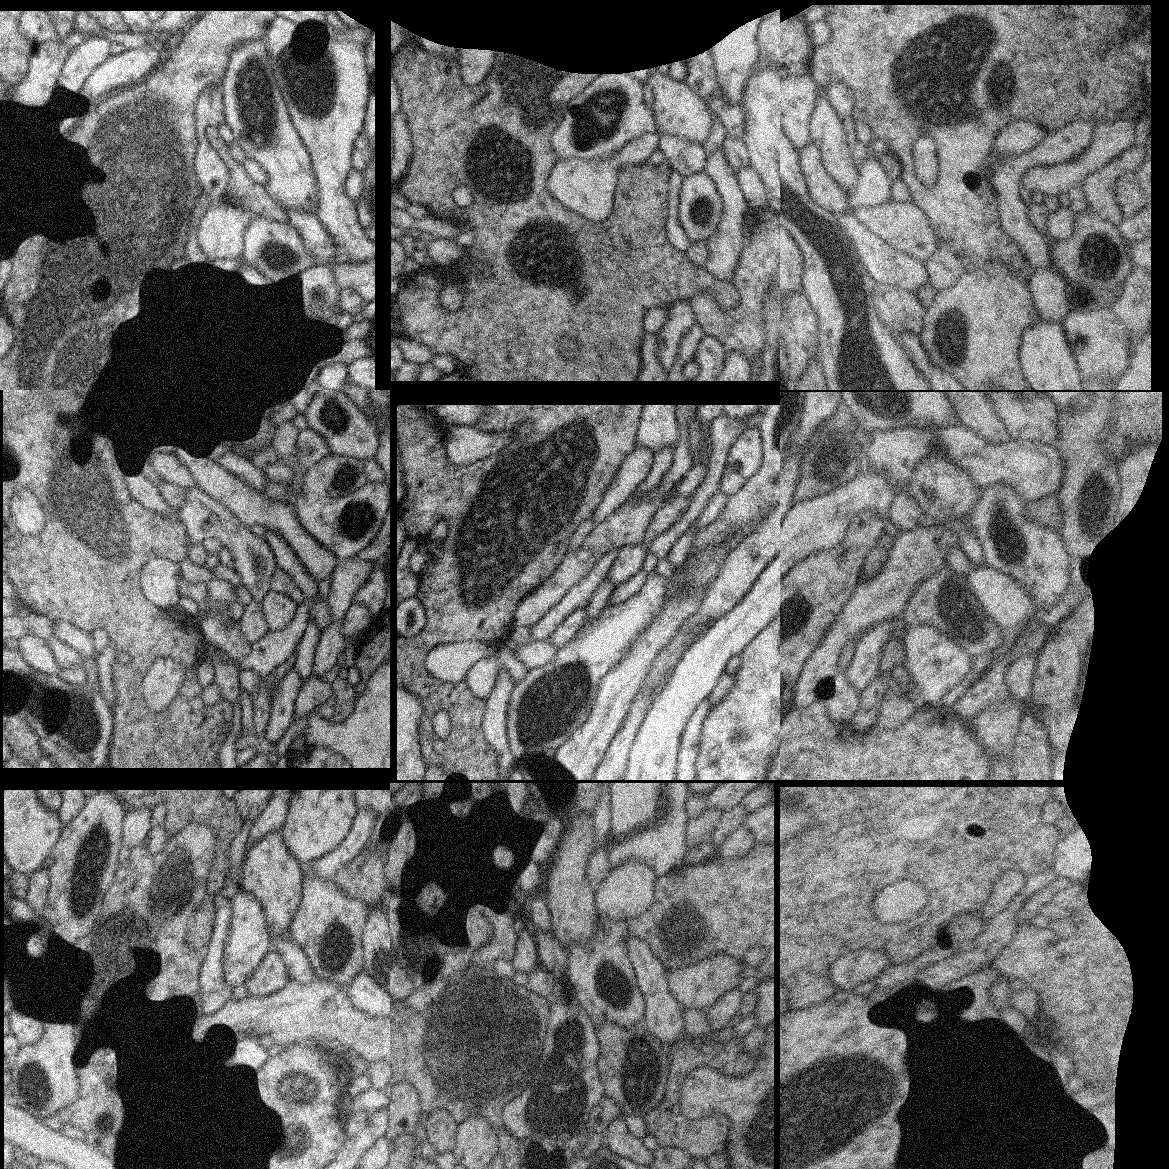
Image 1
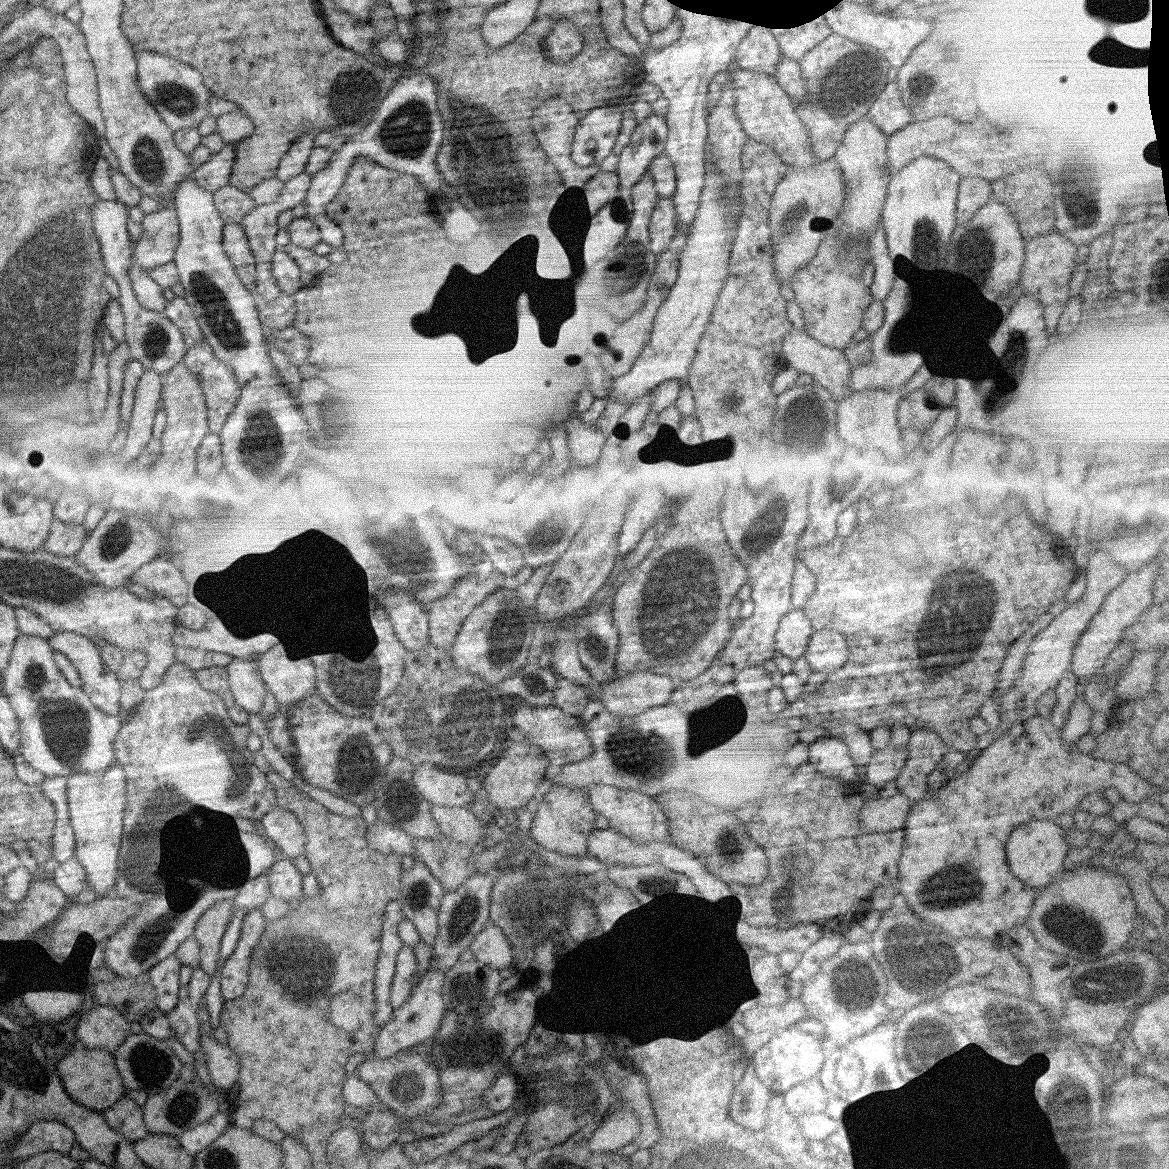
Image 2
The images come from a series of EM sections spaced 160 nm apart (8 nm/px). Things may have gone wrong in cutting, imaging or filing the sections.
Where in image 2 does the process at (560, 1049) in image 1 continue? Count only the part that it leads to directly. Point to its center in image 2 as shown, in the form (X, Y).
(632, 814)

